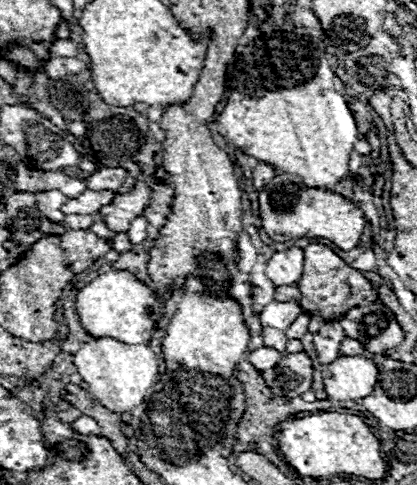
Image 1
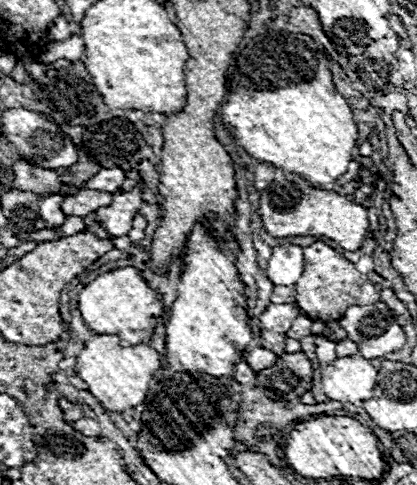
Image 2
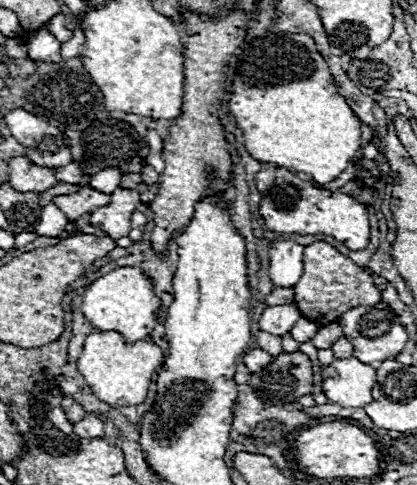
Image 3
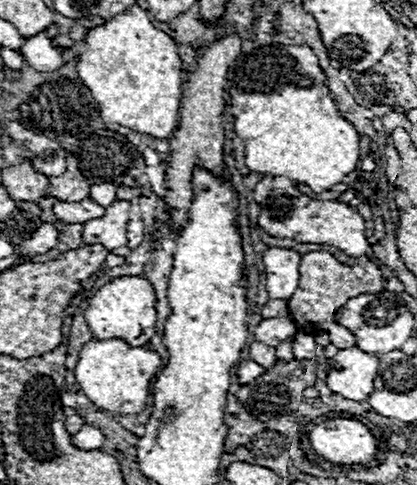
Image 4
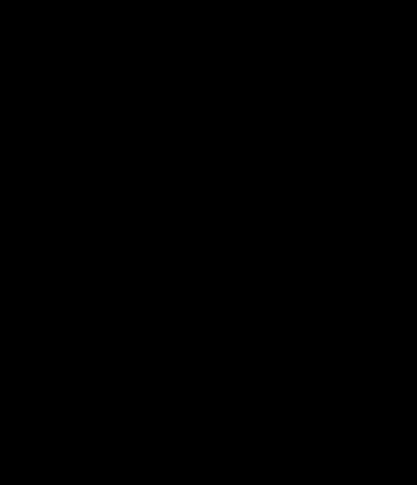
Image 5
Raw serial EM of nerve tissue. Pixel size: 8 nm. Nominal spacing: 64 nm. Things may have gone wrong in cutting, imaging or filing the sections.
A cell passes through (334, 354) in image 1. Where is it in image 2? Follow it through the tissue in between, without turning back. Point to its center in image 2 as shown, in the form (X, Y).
(326, 350)

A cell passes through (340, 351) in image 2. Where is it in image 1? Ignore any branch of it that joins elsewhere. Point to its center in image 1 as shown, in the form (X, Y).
(349, 347)

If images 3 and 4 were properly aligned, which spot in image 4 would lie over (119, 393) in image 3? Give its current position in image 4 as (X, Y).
(116, 404)

